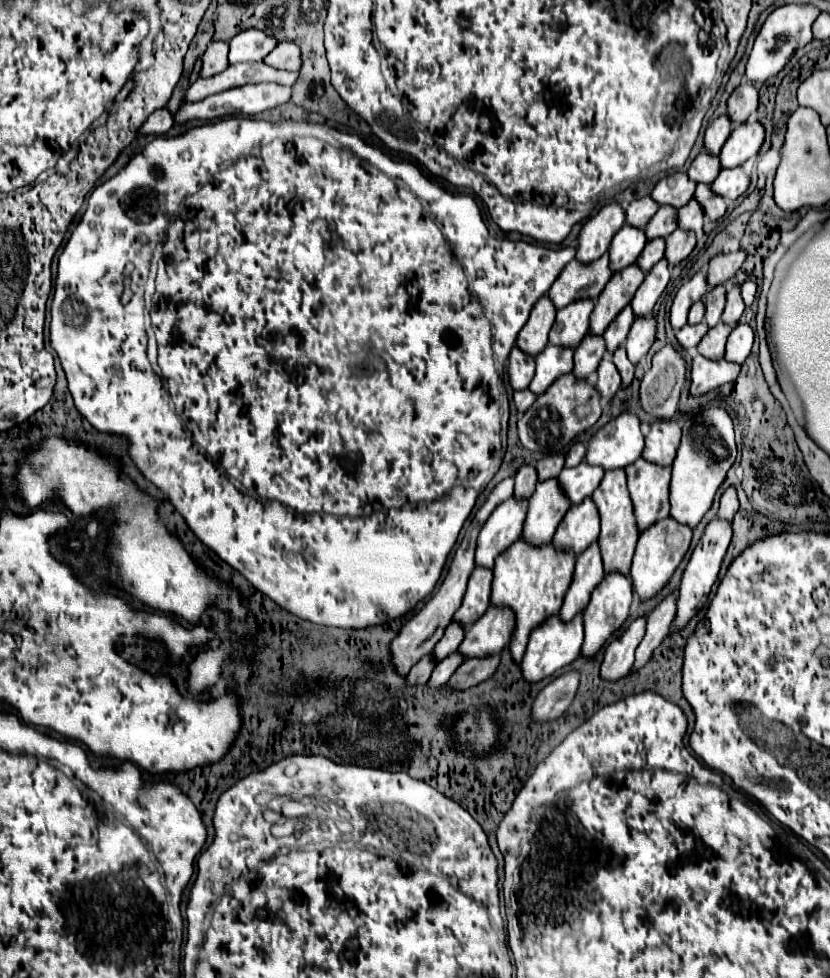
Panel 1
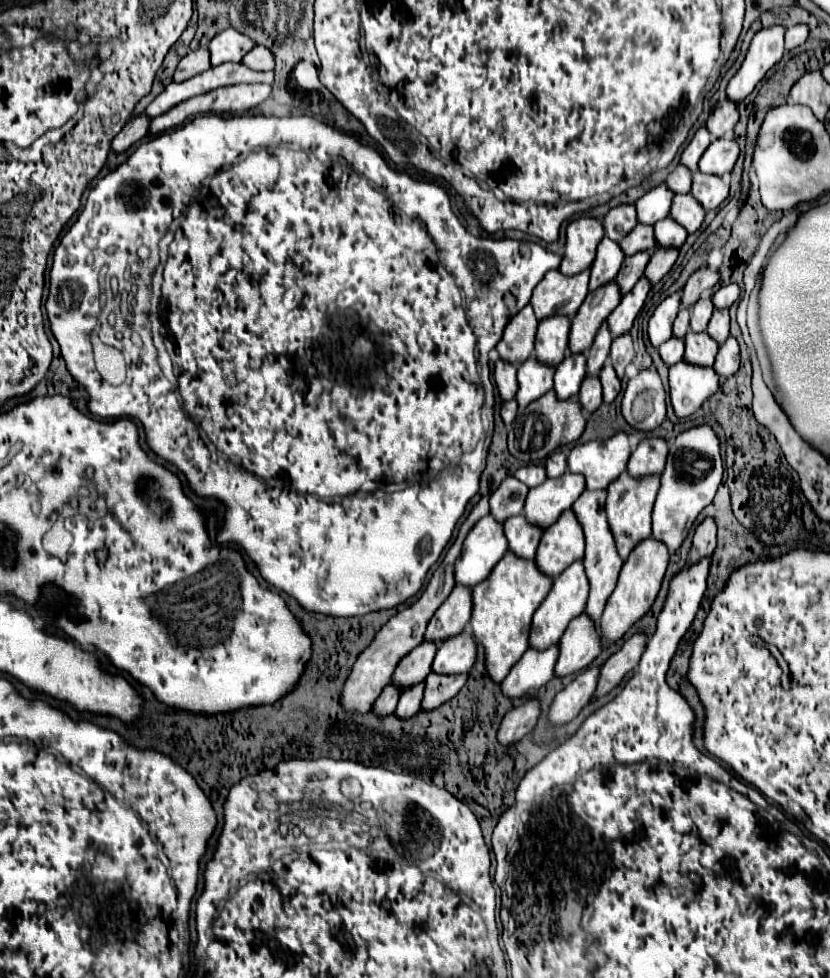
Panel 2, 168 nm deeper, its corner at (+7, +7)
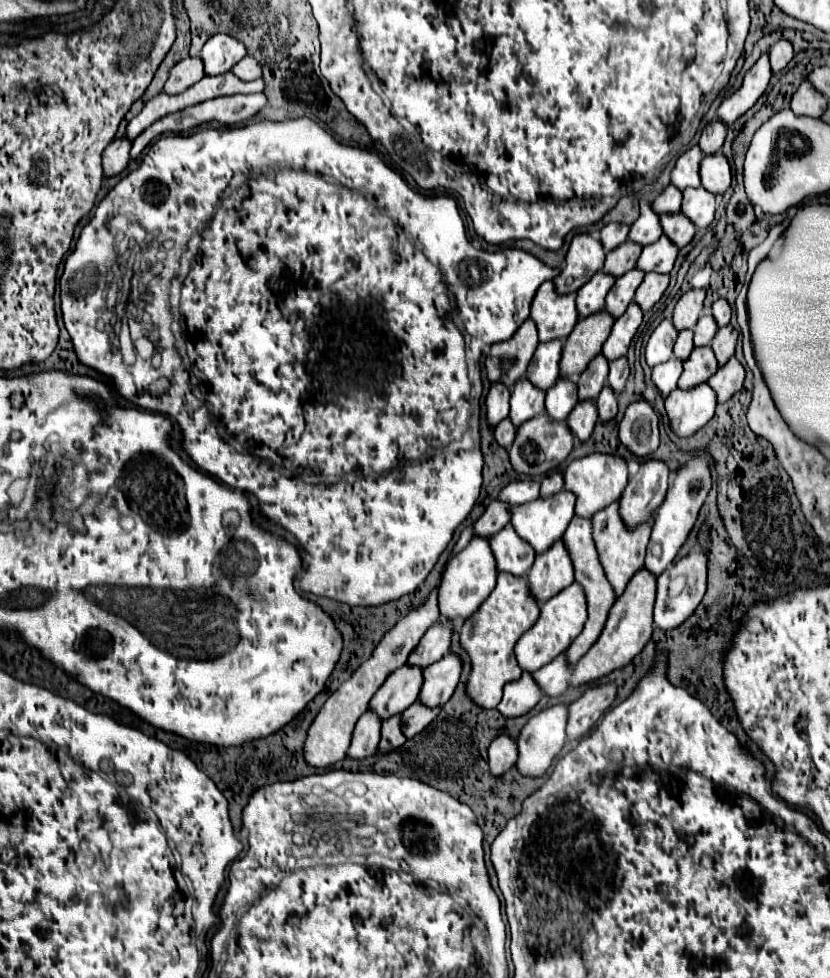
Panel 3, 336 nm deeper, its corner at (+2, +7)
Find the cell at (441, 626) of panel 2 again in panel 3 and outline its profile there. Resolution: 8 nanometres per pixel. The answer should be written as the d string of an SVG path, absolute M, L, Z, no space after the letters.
M435 623L419 641L419 645L409 653L407 665L411 667L429 667L437 663L447 651L451 643L451 625L449 623Z

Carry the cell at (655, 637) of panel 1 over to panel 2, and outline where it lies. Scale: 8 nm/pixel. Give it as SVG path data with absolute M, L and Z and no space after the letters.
M636 631L630 639L624 641L622 649L616 651L602 665L602 673L600 673L600 681L598 681L598 689L596 689L594 697L610 693L628 671L638 667L638 661L644 653L644 647L646 647L646 639L648 639L648 635L644 631Z

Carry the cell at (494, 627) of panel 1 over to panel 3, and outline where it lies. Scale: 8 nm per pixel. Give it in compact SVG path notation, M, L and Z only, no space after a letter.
M453 653L445 655L443 661L431 665L431 669L423 669L423 687L417 697L421 705L441 707L453 695L461 675L461 659Z

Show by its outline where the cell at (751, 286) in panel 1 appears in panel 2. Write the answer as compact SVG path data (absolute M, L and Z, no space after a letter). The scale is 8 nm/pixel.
M730 283L714 293L714 307L730 307L740 299L740 285Z

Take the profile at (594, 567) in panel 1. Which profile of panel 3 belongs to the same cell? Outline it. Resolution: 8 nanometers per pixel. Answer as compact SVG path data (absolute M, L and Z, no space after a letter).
M573 583L567 589L563 589L563 593L555 595L553 599L541 605L541 615L537 623L515 645L513 653L515 653L517 665L523 671L531 673L551 663L557 655L567 651L567 645L571 645L571 641L583 631L585 619L587 619L587 601L583 601L583 593L579 593L579 585Z

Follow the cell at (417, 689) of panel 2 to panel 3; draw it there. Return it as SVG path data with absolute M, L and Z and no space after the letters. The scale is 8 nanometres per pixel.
M399 715L391 717L391 721L385 721L381 725L381 743L379 743L379 753L381 755L389 755L395 749L399 749L403 745L403 741L407 741L401 733L401 721Z

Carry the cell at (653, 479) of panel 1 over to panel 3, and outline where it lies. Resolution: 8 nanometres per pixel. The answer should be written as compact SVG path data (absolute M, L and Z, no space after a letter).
M619 503L609 505L607 509L603 509L603 513L597 513L593 517L593 541L595 541L595 549L599 555L599 563L605 571L607 581L611 583L615 597L619 597L629 579L643 569L643 559L645 559L645 549L647 549L647 541L649 541L649 533L651 533L651 525L643 525L643 529L639 529L639 533L627 533L627 529L623 529L623 525L619 525L619 513L615 513Z

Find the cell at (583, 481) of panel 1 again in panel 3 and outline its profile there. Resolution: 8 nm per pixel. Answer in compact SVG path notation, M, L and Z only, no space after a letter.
M561 491L555 497L547 497L547 501L535 499L513 509L511 525L515 533L533 547L535 555L541 555L563 537L573 519L573 509L575 497Z

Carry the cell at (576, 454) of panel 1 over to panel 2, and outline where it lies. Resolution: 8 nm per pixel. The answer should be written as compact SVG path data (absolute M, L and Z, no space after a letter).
M554 451L546 461L546 473L548 477L560 477L562 473L566 473L566 455L562 451Z

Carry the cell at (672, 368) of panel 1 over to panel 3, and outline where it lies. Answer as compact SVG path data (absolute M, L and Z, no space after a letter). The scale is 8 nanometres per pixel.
M633 401L619 423L619 441L637 459L651 457L659 447L659 417L645 401Z

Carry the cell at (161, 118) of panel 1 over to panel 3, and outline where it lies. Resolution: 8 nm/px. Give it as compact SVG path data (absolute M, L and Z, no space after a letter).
M115 139L113 143L109 143L109 147L103 151L103 175L105 177L115 177L127 167L129 149L131 149L131 141L127 139Z

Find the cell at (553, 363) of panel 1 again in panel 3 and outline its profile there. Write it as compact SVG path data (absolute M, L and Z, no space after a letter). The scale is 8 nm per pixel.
M527 379L517 381L511 393L511 411L509 411L511 423L519 427L525 421L543 413L543 397L545 393L535 389Z

